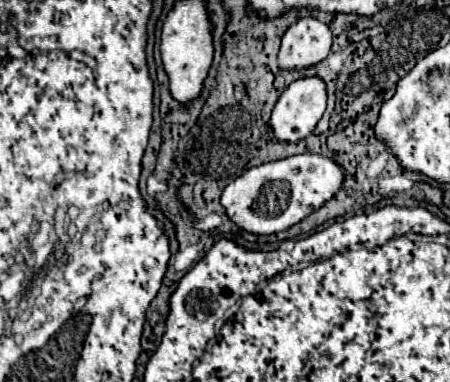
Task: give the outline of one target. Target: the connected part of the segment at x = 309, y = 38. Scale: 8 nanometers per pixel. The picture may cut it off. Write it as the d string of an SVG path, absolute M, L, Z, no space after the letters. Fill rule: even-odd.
M299 18L281 40L277 64L281 70L311 68L327 58L331 50L331 30L315 18Z

